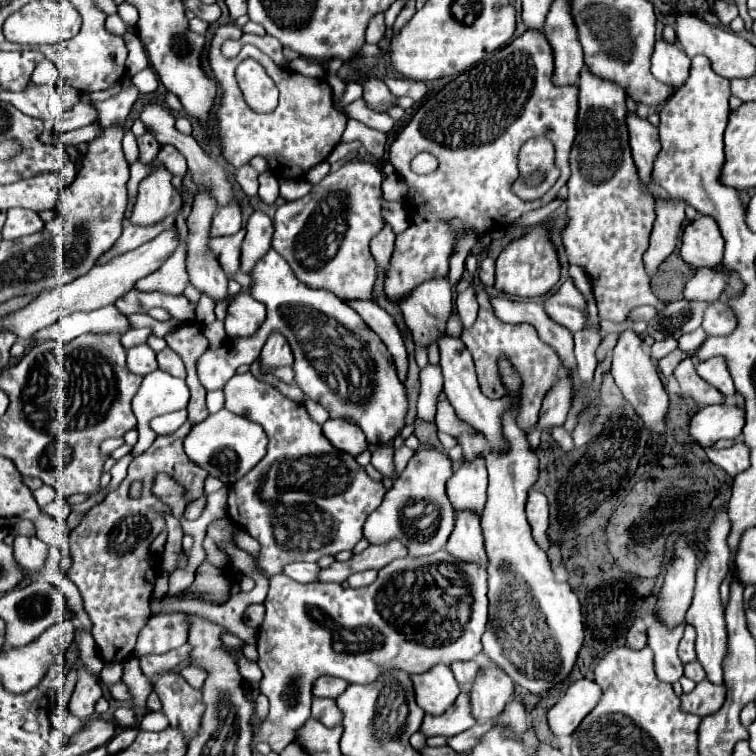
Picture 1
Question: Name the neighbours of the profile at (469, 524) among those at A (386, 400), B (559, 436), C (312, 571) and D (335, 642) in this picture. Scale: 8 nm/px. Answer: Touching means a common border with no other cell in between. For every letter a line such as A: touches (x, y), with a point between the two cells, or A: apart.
A: apart
B: apart
C: apart
D: touches (463, 560)

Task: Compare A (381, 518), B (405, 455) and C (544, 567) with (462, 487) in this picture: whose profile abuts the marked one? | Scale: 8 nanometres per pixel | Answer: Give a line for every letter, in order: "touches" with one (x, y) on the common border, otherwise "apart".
A: touches (446, 490)
B: apart
C: touches (487, 474)

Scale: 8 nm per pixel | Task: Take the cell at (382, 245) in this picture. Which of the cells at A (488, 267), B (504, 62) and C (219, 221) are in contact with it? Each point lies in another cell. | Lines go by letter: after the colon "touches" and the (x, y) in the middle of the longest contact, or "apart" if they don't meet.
A: apart
B: touches (392, 254)
C: apart

